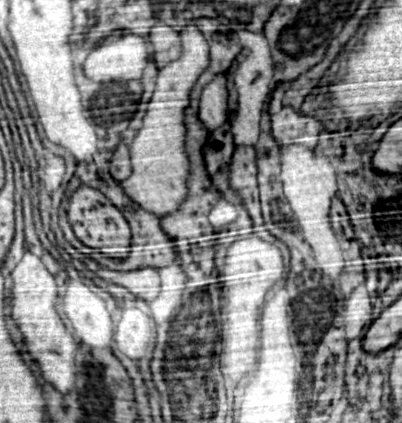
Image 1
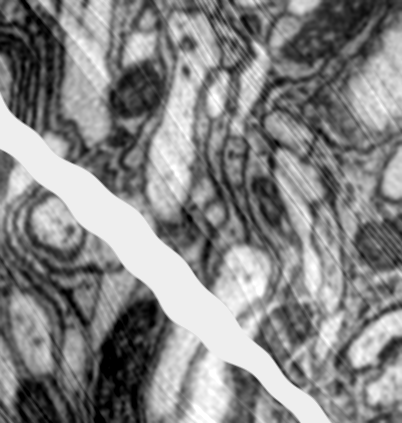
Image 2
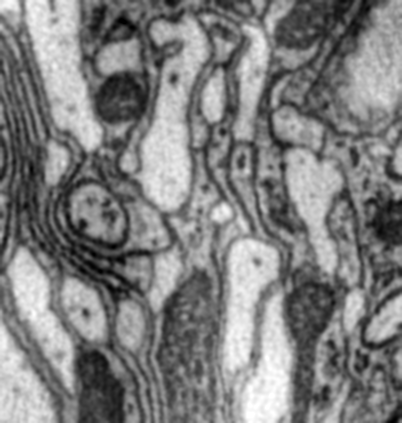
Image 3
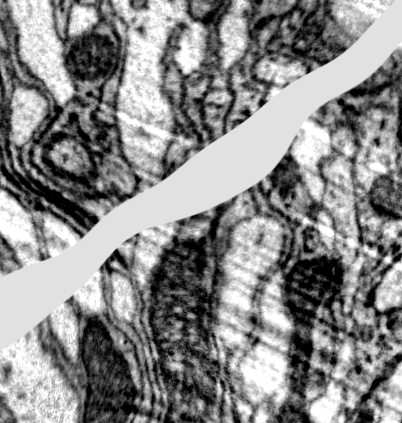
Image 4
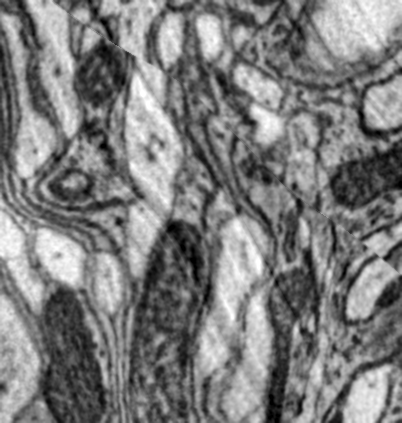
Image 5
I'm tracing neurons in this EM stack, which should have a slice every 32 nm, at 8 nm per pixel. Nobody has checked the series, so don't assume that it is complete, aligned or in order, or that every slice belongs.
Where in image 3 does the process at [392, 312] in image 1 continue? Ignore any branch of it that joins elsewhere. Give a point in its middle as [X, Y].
[391, 321]

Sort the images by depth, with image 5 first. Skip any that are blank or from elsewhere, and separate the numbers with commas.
5, 4, 2, 3, 1

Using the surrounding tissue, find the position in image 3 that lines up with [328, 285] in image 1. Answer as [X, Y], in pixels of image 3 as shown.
[324, 283]

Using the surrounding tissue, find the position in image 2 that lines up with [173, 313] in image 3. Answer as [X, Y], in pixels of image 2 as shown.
[109, 352]

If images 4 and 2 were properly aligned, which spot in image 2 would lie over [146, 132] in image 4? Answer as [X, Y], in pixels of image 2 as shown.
[175, 174]

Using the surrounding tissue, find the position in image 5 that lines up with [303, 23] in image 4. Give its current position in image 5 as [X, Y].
[276, 44]

